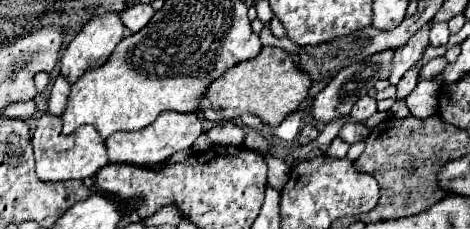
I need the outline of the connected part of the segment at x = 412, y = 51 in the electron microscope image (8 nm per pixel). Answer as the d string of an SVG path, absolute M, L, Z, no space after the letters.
M428 22L424 28L420 28L410 42L406 42L404 46L394 50L394 58L392 58L392 74L388 76L390 84L396 86L400 82L400 78L406 74L406 70L410 70L412 66L416 66L416 62L420 62L420 54L424 54L424 46L428 46L428 30L430 30L432 22Z

